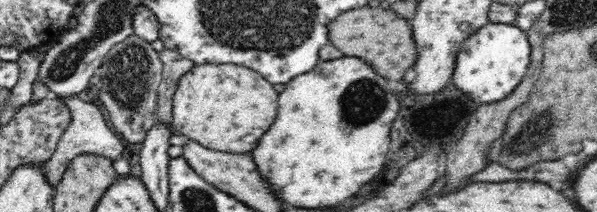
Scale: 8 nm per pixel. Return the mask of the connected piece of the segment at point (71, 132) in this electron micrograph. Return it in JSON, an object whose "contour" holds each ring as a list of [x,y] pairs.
{"contour":[[[74,96],[73,98],[68,98],[65,104],[69,107],[71,121],[66,131],[61,135],[55,152],[45,165],[48,182],[52,186],[58,186],[70,162],[77,155],[94,154],[110,158],[110,161],[114,162],[120,157],[123,149],[119,145],[119,137],[114,134],[115,130],[108,127],[101,105],[98,102],[86,102],[82,101],[78,96]]]}

